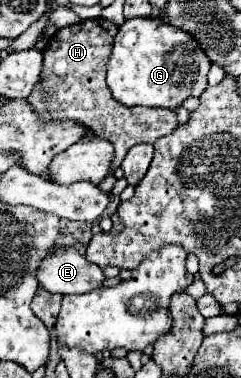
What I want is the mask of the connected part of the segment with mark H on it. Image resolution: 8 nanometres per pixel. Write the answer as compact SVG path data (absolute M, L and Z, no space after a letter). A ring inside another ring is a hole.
M103 17L79 21L75 25L59 29L43 51L43 71L41 79L35 85L33 93L27 97L33 111L41 117L41 121L49 119L73 119L95 135L105 137L115 147L113 169L101 181L101 189L111 193L115 185L115 171L121 167L125 153L137 143L153 143L163 135L169 135L177 129L177 113L173 109L145 109L145 107L127 107L111 97L105 69L107 59L111 55L111 45L117 37L117 25Z

